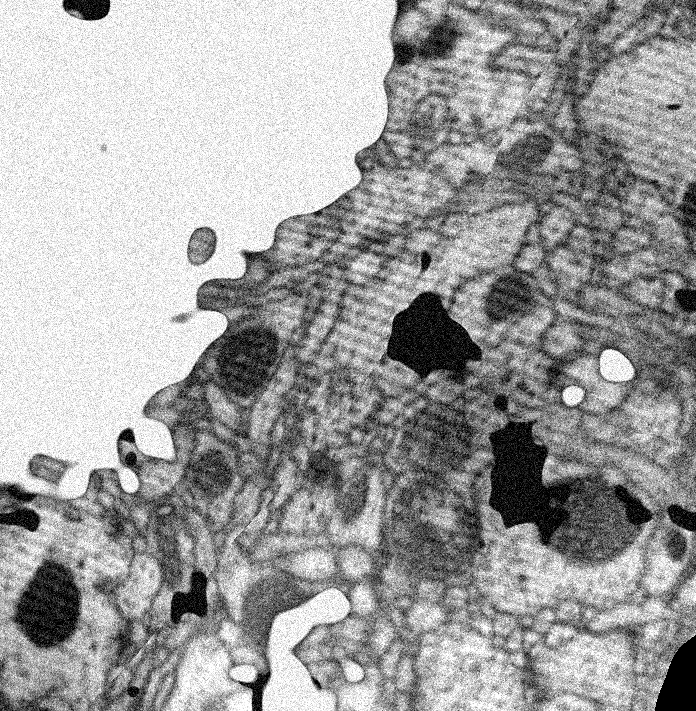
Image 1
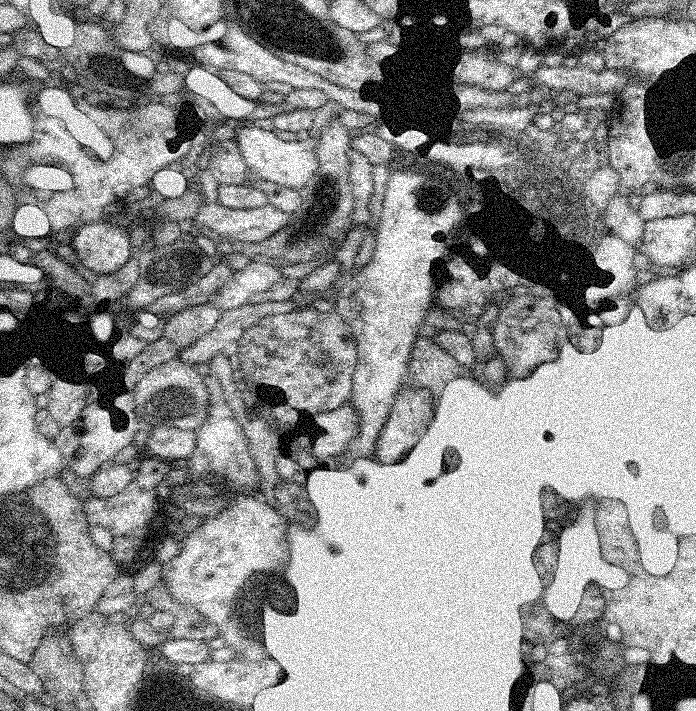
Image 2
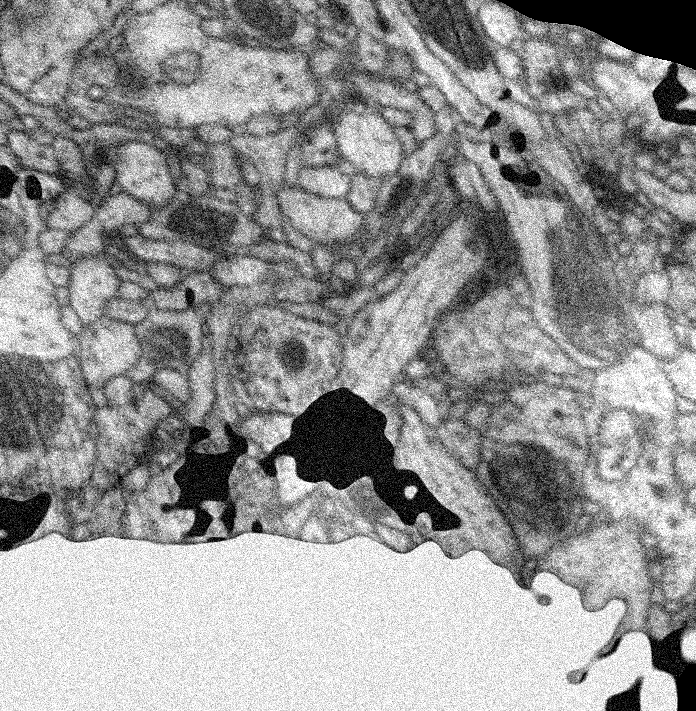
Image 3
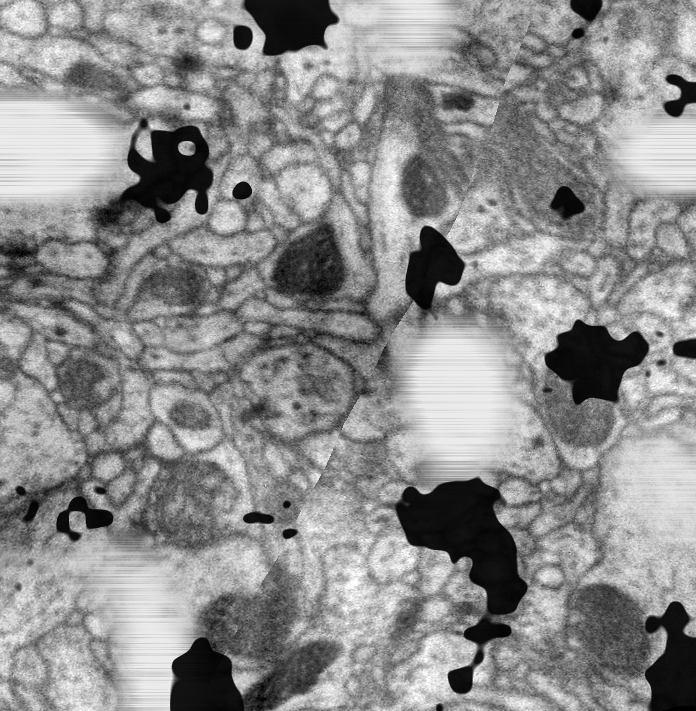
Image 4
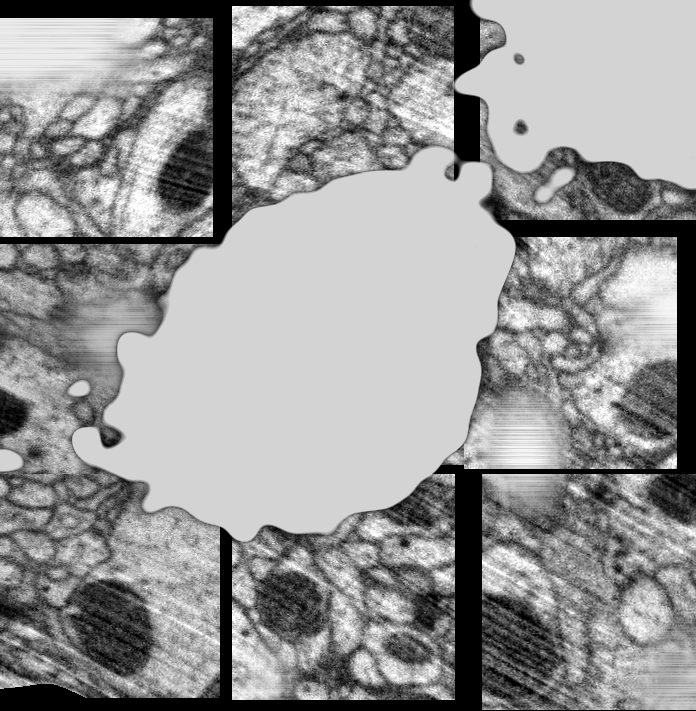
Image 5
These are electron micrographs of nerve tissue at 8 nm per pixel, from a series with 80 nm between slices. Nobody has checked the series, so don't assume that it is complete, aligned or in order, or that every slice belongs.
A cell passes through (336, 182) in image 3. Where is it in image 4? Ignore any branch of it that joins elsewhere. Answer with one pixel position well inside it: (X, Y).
(227, 218)

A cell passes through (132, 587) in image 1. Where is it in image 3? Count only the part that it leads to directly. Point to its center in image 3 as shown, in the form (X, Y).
(142, 172)

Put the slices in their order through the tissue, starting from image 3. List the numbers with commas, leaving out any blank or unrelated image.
3, 2, 4, 5, 1

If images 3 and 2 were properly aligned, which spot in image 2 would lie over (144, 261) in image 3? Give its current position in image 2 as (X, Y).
(129, 332)

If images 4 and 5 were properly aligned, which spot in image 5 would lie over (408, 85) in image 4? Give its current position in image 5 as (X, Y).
(181, 88)

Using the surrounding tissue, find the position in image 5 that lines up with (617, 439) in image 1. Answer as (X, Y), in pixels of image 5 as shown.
(601, 659)

